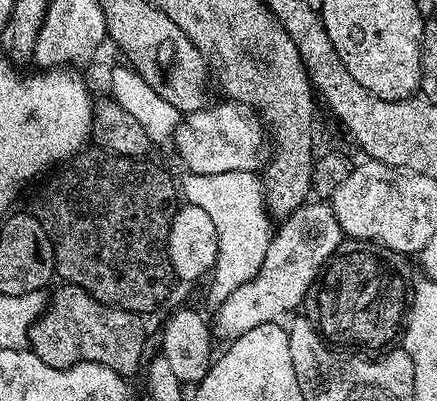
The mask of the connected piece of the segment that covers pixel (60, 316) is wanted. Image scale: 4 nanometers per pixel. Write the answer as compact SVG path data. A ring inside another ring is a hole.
M64 284L61 287L56 295L54 293L51 295L51 305L32 326L30 335L32 353L37 354L46 364L50 364L50 368L70 368L80 362L97 362L114 372L132 376L140 366L140 353L144 350L145 319L141 315L132 314L129 310L102 304L77 286Z

